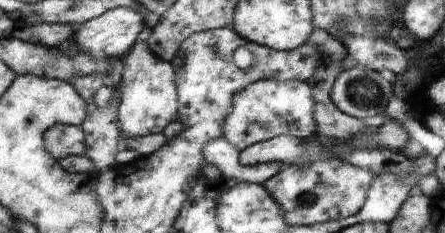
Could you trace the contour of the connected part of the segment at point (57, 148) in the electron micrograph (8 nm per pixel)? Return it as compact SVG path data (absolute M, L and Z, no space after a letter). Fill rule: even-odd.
M57 125L46 133L47 149L58 160L88 155L86 133L80 125Z

